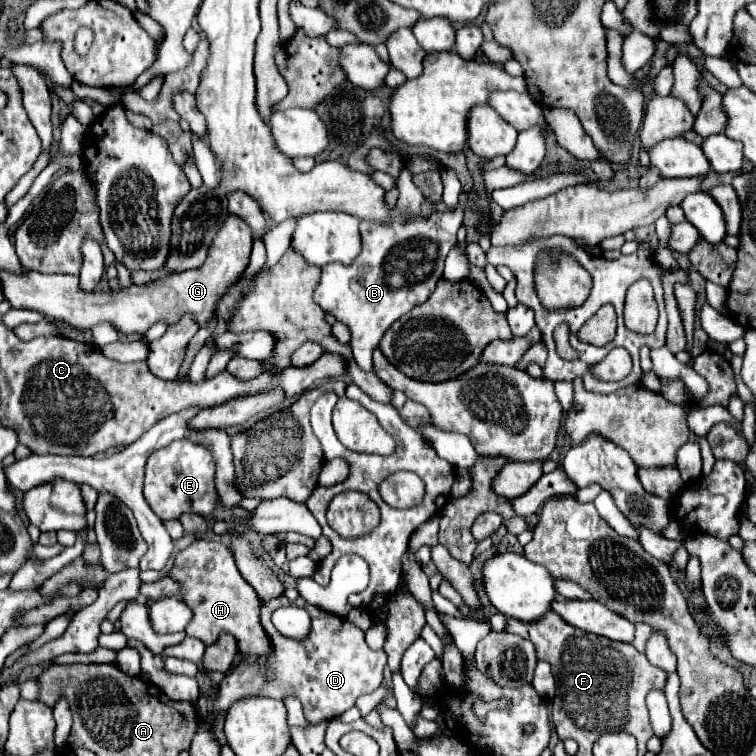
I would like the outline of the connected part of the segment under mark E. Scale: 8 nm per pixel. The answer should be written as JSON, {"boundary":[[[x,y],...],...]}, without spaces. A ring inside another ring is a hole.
{"boundary":[[[187,438],[169,442],[165,448],[155,450],[145,466],[143,494],[161,520],[177,520],[181,514],[213,514],[219,504],[219,496],[215,490],[215,462],[211,450],[201,444],[193,444]]]}

